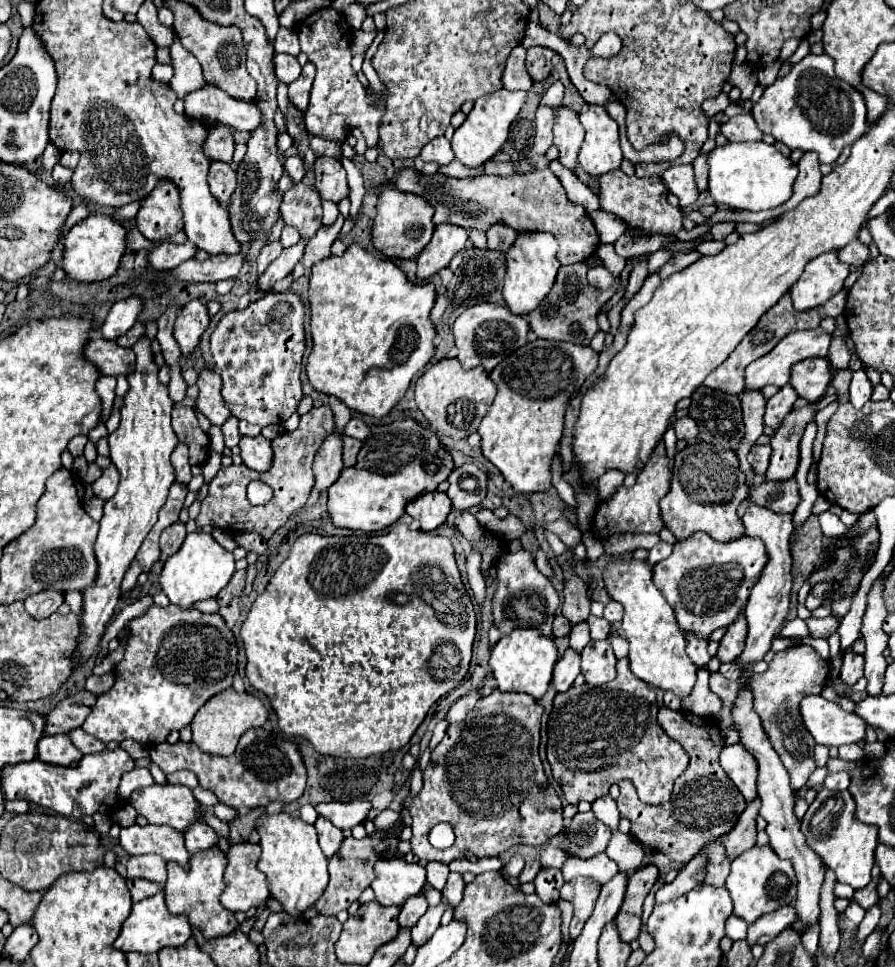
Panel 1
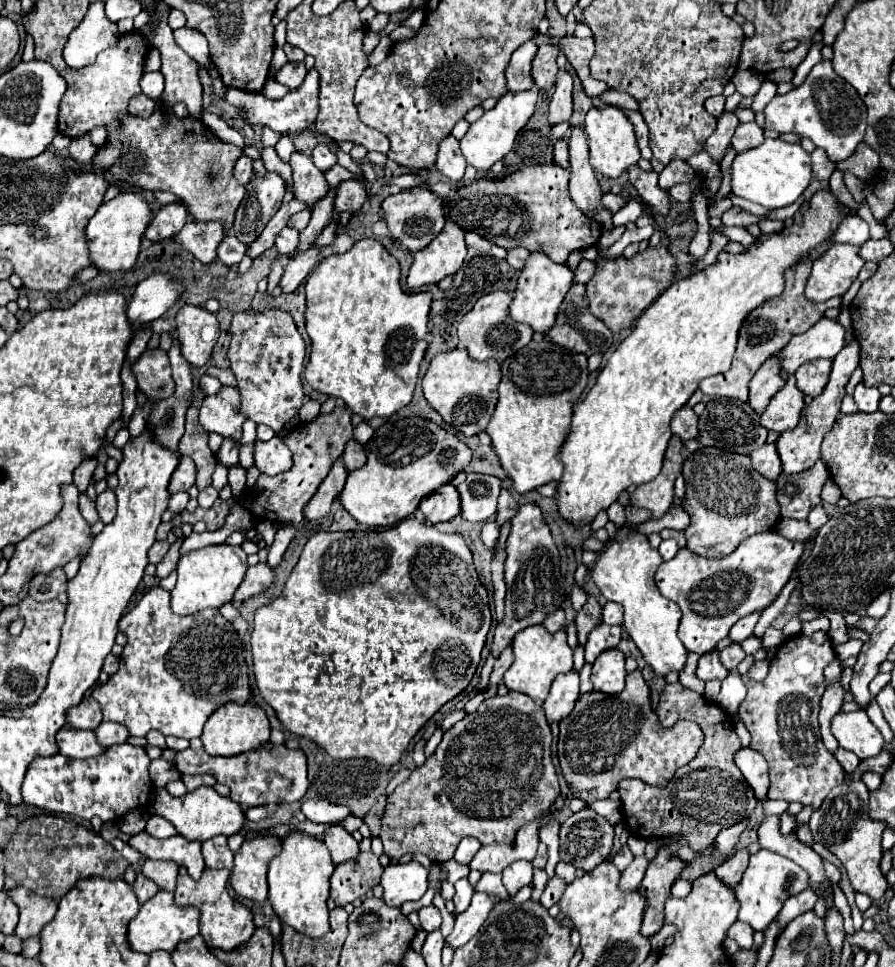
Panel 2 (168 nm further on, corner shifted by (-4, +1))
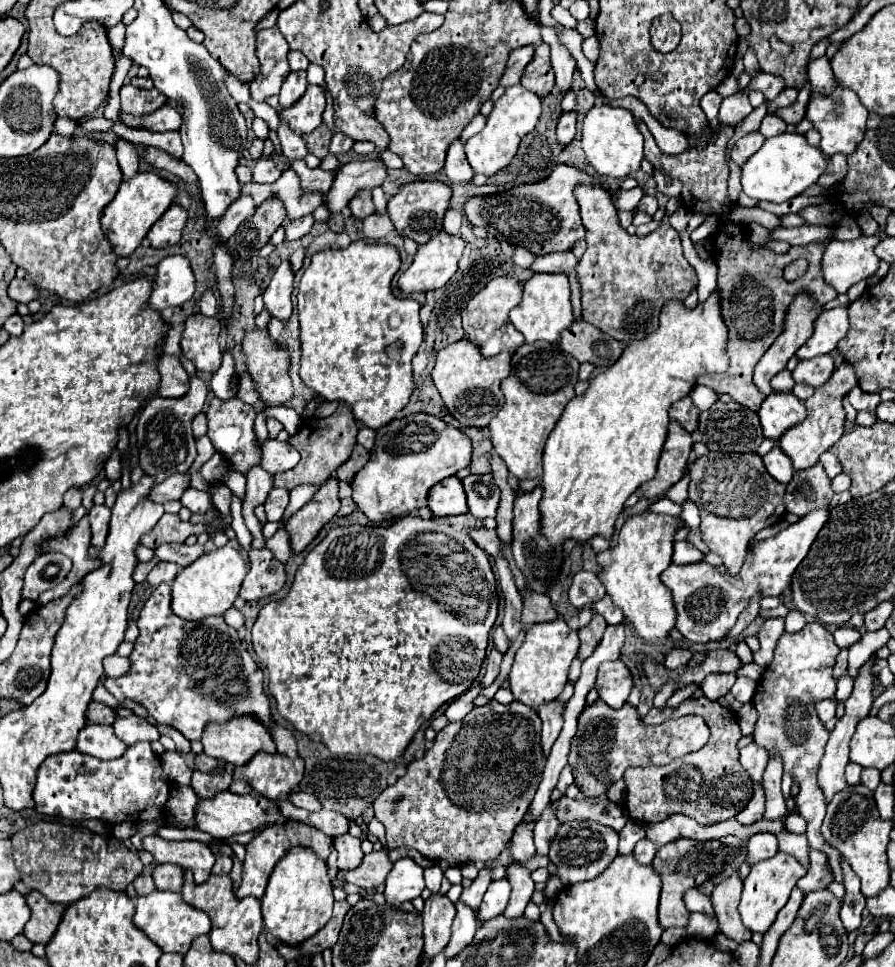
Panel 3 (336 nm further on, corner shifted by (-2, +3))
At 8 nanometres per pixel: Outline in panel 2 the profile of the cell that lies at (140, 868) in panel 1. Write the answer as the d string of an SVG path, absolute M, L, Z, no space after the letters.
M147 859L145 865L143 865L143 873L151 881L155 881L157 887L161 887L165 891L175 891L179 865L175 865L173 861L153 861L153 859Z

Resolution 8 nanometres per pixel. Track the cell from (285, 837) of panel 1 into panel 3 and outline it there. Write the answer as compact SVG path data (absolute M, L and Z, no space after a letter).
M293 847L275 865L267 891L261 899L263 921L275 939L287 945L297 945L313 937L331 919L333 911L333 885L327 875L325 861L309 847Z

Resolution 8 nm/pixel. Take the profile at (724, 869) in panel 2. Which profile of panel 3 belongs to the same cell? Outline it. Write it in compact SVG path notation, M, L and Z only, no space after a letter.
M735 871L723 883L715 885L715 889L711 893L711 903L715 909L715 917L719 921L719 931L725 933L727 937L735 939L737 943L751 939L751 931L741 923L741 917L737 913L741 889L743 889L743 879Z

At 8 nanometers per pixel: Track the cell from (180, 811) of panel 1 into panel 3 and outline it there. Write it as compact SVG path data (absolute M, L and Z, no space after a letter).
M221 791L213 799L199 799L199 803L195 805L195 829L205 831L213 837L221 837L221 839L233 837L237 833L253 831L267 823L273 825L279 819L281 819L281 815L279 815L277 803L273 803L261 795L255 795L255 793L235 795L231 791Z

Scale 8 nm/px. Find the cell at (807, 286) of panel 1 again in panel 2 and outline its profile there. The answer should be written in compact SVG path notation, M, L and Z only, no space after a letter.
M831 245L823 257L813 261L813 271L805 289L807 299L827 301L835 295L843 297L863 265L865 261L859 257L859 245Z

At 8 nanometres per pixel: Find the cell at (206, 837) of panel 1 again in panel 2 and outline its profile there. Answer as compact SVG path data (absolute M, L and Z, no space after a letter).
M213 837L203 843L203 857L209 869L233 869L231 849L227 845L227 837Z

